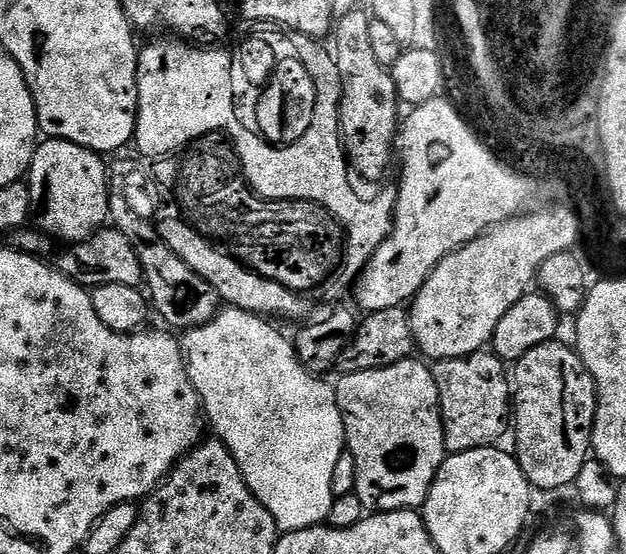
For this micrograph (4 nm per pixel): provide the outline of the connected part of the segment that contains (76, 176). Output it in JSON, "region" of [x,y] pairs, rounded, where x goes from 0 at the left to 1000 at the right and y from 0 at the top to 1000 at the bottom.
{"region":[[[73,249],[61,256],[53,289],[43,310],[43,329],[50,348],[50,403],[58,415],[80,433],[99,431],[99,440],[115,442],[129,439],[139,428],[145,428],[153,417],[169,408],[174,386],[174,318],[171,294],[163,282],[152,273],[142,273],[137,265],[120,262],[113,255]]]}

